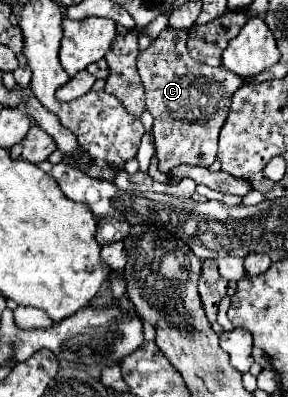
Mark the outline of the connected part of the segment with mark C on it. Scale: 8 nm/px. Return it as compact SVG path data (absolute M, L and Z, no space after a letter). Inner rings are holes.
M171 27L161 31L161 35L149 45L149 49L139 53L137 69L141 75L143 87L145 87L147 111L155 119L153 139L155 139L155 147L157 147L159 169L163 173L167 173L169 169L173 169L179 163L211 167L217 159L217 137L219 137L219 131L229 115L231 97L243 85L243 79L237 79L237 75L225 71L223 65L209 67L209 65L197 63L187 51L187 31L171 29Z

